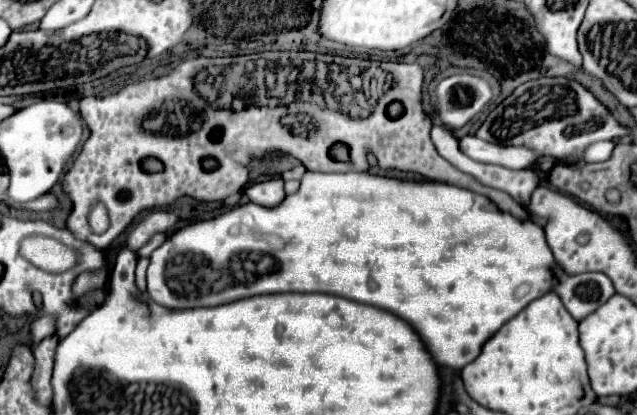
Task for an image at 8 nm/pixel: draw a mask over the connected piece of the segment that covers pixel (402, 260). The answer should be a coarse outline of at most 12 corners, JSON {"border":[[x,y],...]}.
{"border":[[305,172],[153,250],[167,308],[323,292],[455,370],[613,294],[445,182]]}

